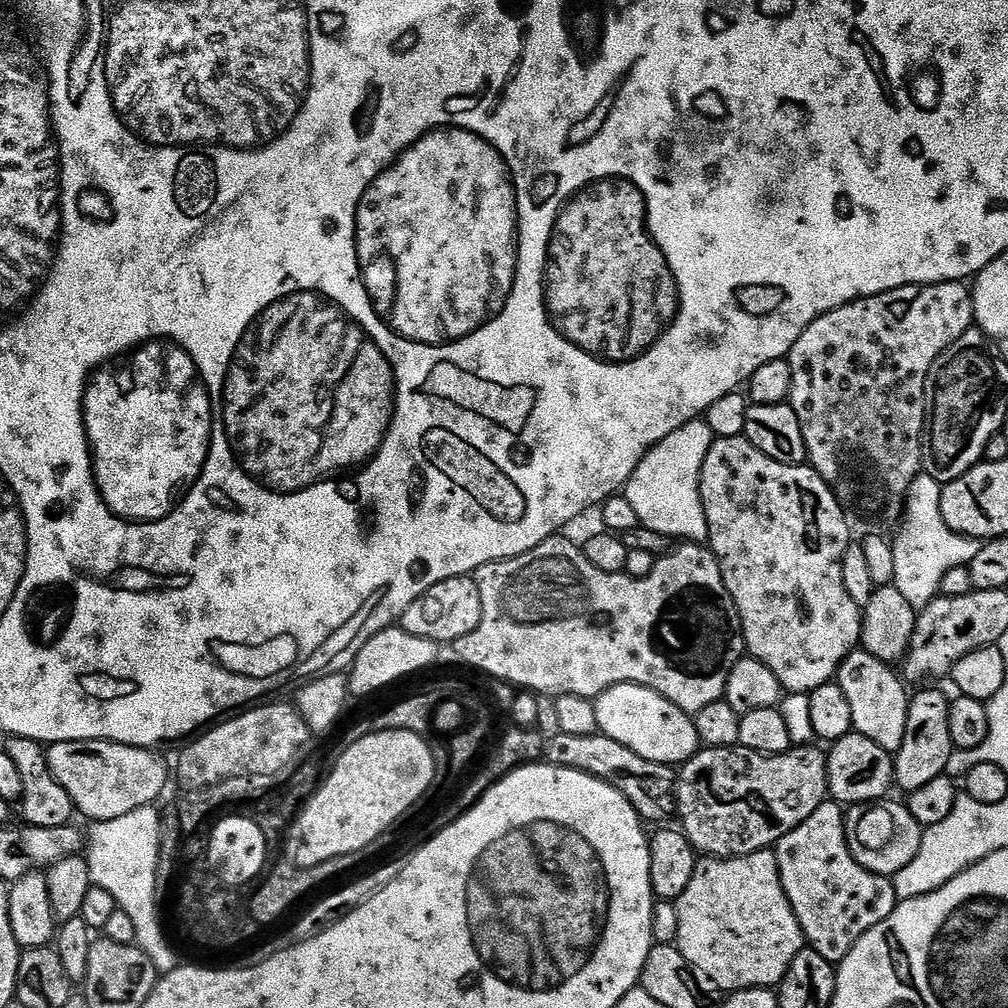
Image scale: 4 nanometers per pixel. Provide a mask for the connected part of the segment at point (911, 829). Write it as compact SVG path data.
M885 798L875 804L851 805L844 818L844 833L853 858L866 870L889 878L895 876L898 870L910 866L910 862L914 862L914 854L918 854L918 846L924 837L921 824L912 817L910 810L903 803L895 804L892 798Z

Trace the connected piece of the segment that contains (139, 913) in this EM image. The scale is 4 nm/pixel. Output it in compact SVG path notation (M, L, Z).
M147 804L122 818L96 822L91 825L92 833L86 836L86 859L93 885L116 899L116 907L130 914L134 922L136 944L152 959L152 964L161 973L172 972L178 960L164 937L160 925L160 908L155 892L155 880L159 868L159 820L161 809Z

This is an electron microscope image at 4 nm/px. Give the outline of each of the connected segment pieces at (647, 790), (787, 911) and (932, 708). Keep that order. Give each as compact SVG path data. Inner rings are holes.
M560 732L549 742L546 760L547 763L559 764L562 768L578 770L579 772L585 772L591 776L596 776L602 782L614 786L614 790L618 790L632 803L640 819L645 822L651 822L651 820L664 820L660 822L668 822L671 821L668 820L671 816L673 819L673 817L677 815L678 809L676 806L676 797L674 795L674 780L673 777L668 777L668 772L670 772L669 765L655 764L646 758L638 758L638 754L626 750L626 746L622 746L622 742L614 742L614 738L603 734L579 736L578 734Z
M772 850L752 852L749 856L701 859L690 886L682 890L674 905L678 918L674 947L699 975L710 978L725 994L745 988L775 989L784 981L794 958L806 947L804 932L784 893L776 853Z
M920 692L911 697L906 718L905 737L902 746L894 753L894 784L904 794L922 790L926 782L945 775L947 762L953 751L948 721L949 697L940 692Z

